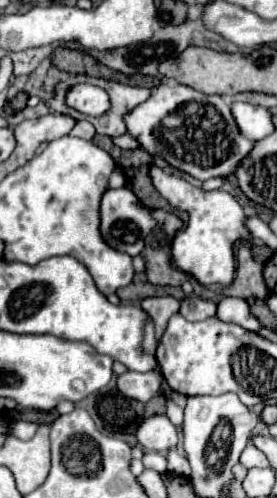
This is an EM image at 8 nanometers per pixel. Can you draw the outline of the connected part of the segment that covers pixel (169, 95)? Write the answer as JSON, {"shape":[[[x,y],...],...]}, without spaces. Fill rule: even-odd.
{"shape":[[[160,85],[152,95],[124,117],[128,135],[138,141],[138,149],[150,157],[162,157],[174,169],[188,173],[200,181],[224,177],[248,155],[254,145],[240,135],[230,107],[220,95],[204,95],[188,85]]]}

